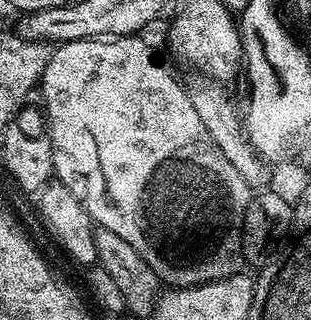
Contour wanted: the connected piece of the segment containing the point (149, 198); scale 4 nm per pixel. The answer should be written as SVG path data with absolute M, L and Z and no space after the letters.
M126 34L120 38L82 38L81 40L73 40L72 42L58 43L51 51L51 59L45 68L41 79L41 91L43 90L43 102L47 105L47 130L46 137L51 140L53 148L53 168L55 169L54 177L61 184L65 184L65 188L69 188L69 192L73 192L73 196L77 196L77 200L81 200L81 204L85 208L85 212L89 212L92 222L100 230L108 230L109 232L117 232L117 236L121 236L121 240L126 240L132 248L137 248L137 252L141 252L141 260L145 260L145 264L149 264L149 268L153 268L153 272L157 272L157 276L164 283L170 284L172 287L177 286L199 286L202 282L215 282L219 278L227 278L229 275L236 273L238 262L241 262L241 251L243 248L243 217L245 216L245 208L249 197L249 188L245 184L245 180L241 180L241 175L237 173L237 168L233 168L233 164L229 164L229 160L225 160L225 152L221 152L221 148L217 148L217 144L213 140L213 136L209 136L209 131L205 129L205 124L201 124L201 116L197 116L197 108L193 108L193 100L189 100L187 95L188 87L182 86L177 79L171 75L171 70L165 63L159 62L159 58L155 55L155 50L149 43L143 39L143 36L134 34Z

